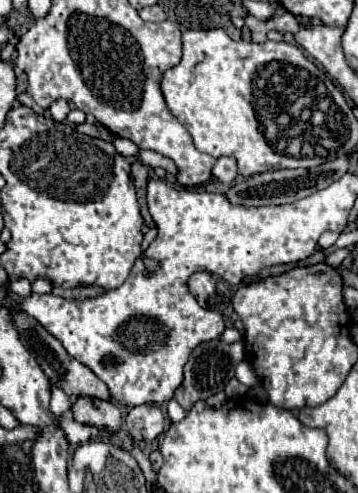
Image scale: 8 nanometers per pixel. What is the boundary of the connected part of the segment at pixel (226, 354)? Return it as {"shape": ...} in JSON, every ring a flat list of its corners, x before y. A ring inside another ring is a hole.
{"shape":[[213,339,213,341,197,345,193,349,187,365,185,365,185,379,183,379,181,387,175,391,177,403,185,411,189,411,197,401,205,401,207,397,223,391,227,387,229,379,233,379,235,367,243,361,243,357,245,357,245,353,243,353,243,341,227,345,223,339]]}

